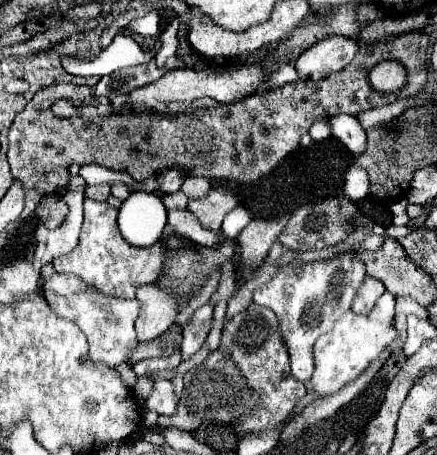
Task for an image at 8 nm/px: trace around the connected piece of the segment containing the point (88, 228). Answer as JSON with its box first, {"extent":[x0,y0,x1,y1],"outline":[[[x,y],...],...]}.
{"extent":[53,199,167,299],"outline":[[[85,199],[83,213],[83,227],[77,247],[71,253],[61,255],[53,261],[57,273],[73,273],[83,279],[91,289],[121,299],[133,299],[137,287],[157,283],[167,257],[161,243],[155,243],[151,247],[125,245],[125,239],[117,227],[117,209],[113,209],[109,203]]]}

